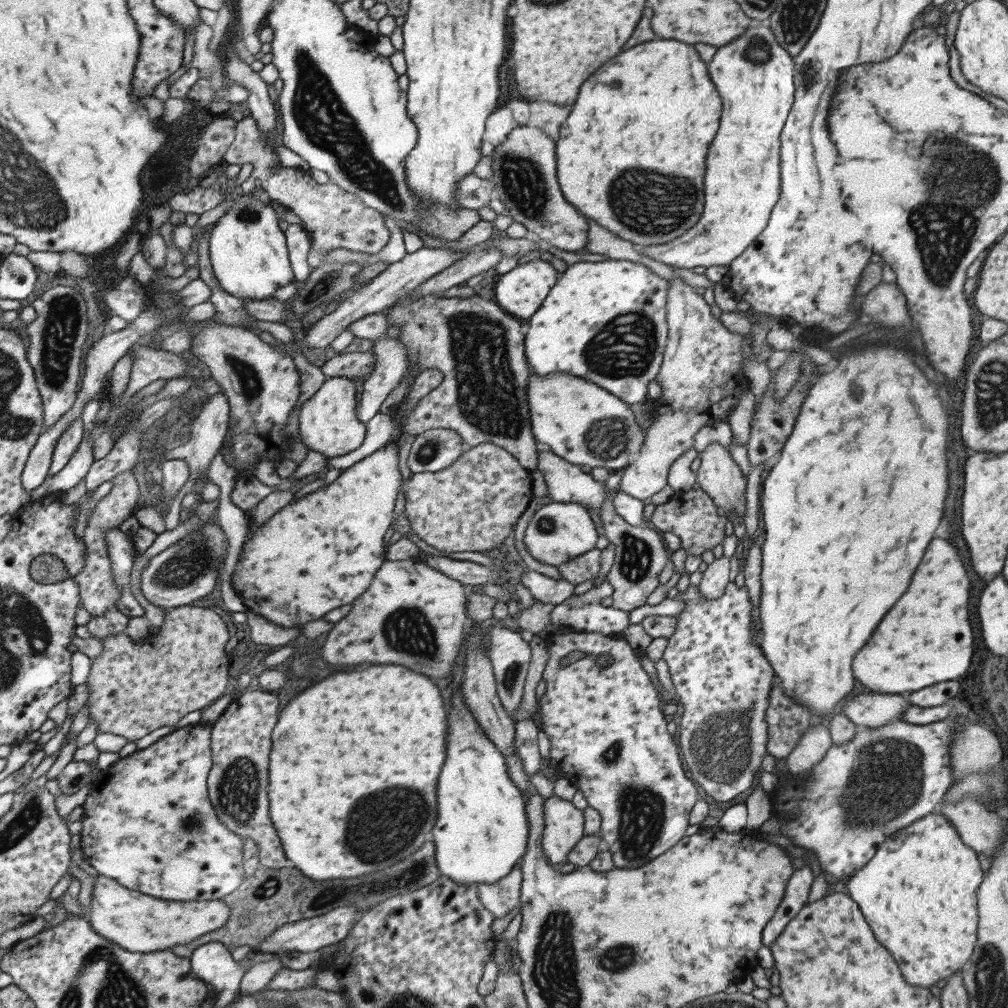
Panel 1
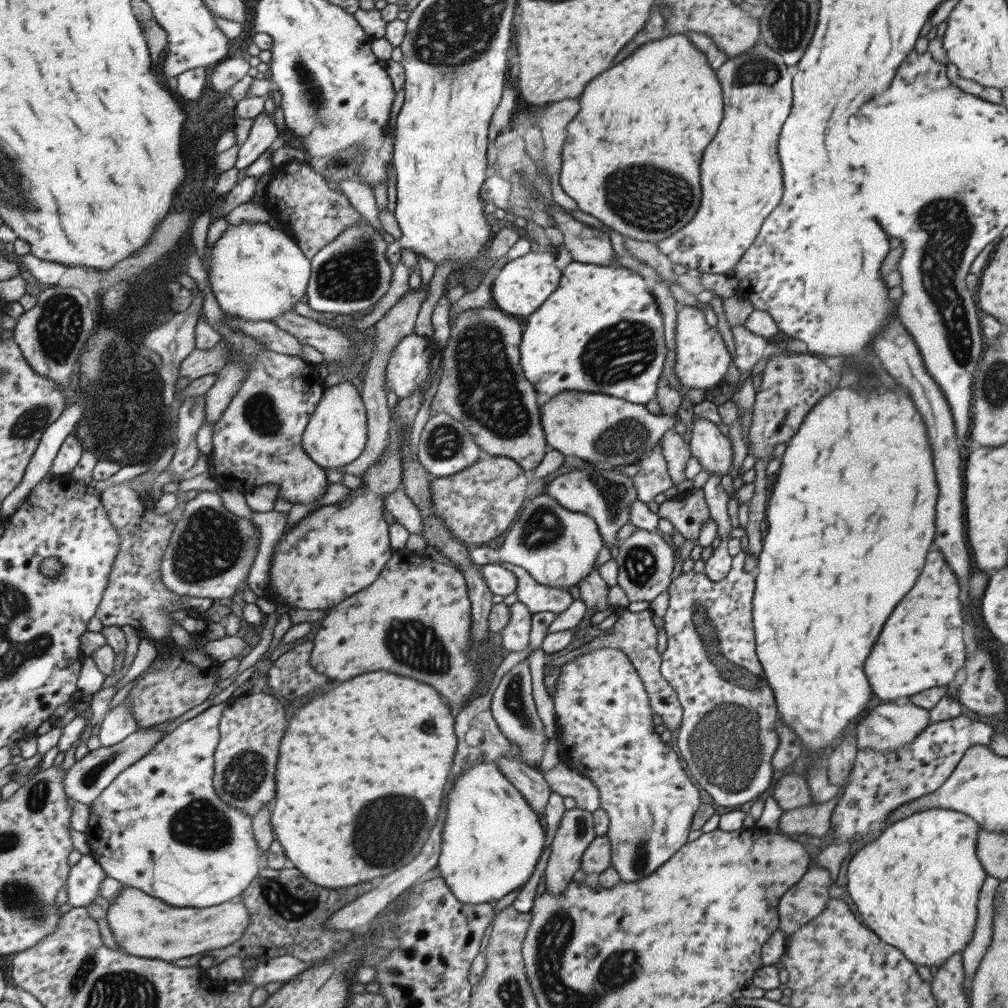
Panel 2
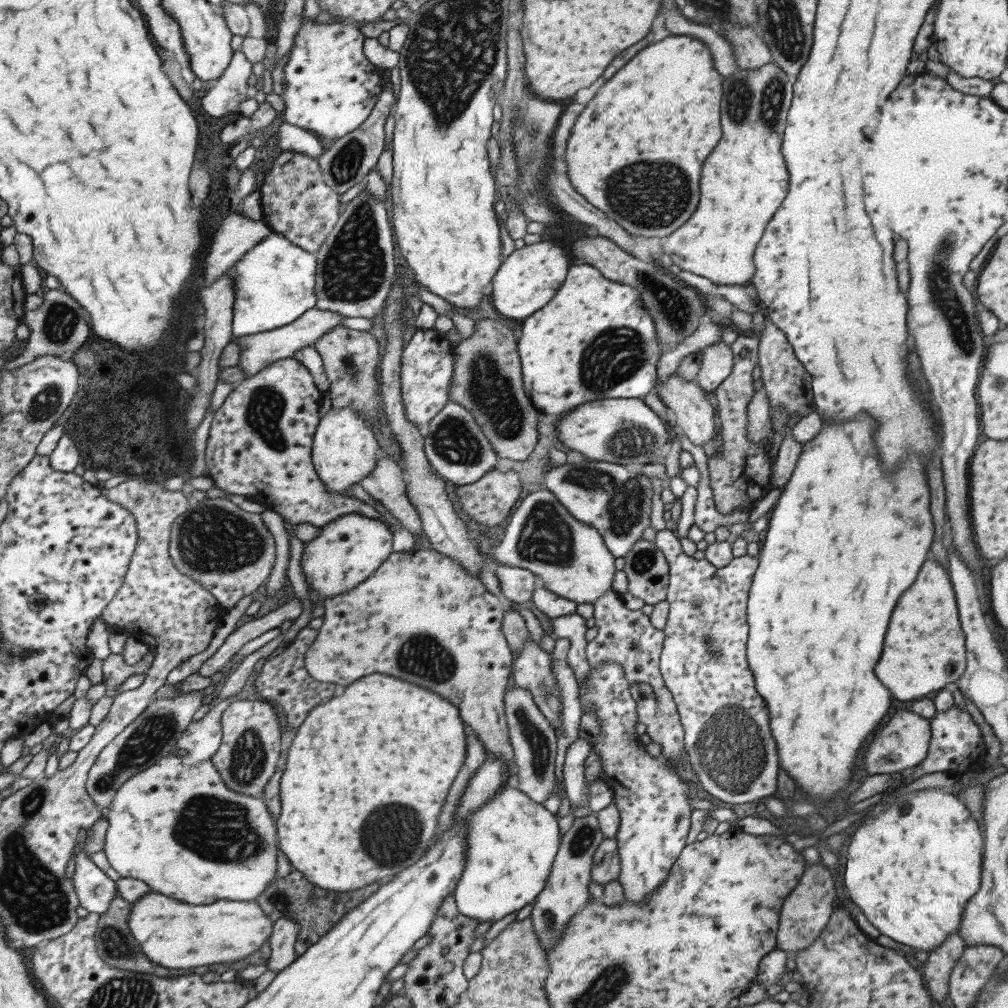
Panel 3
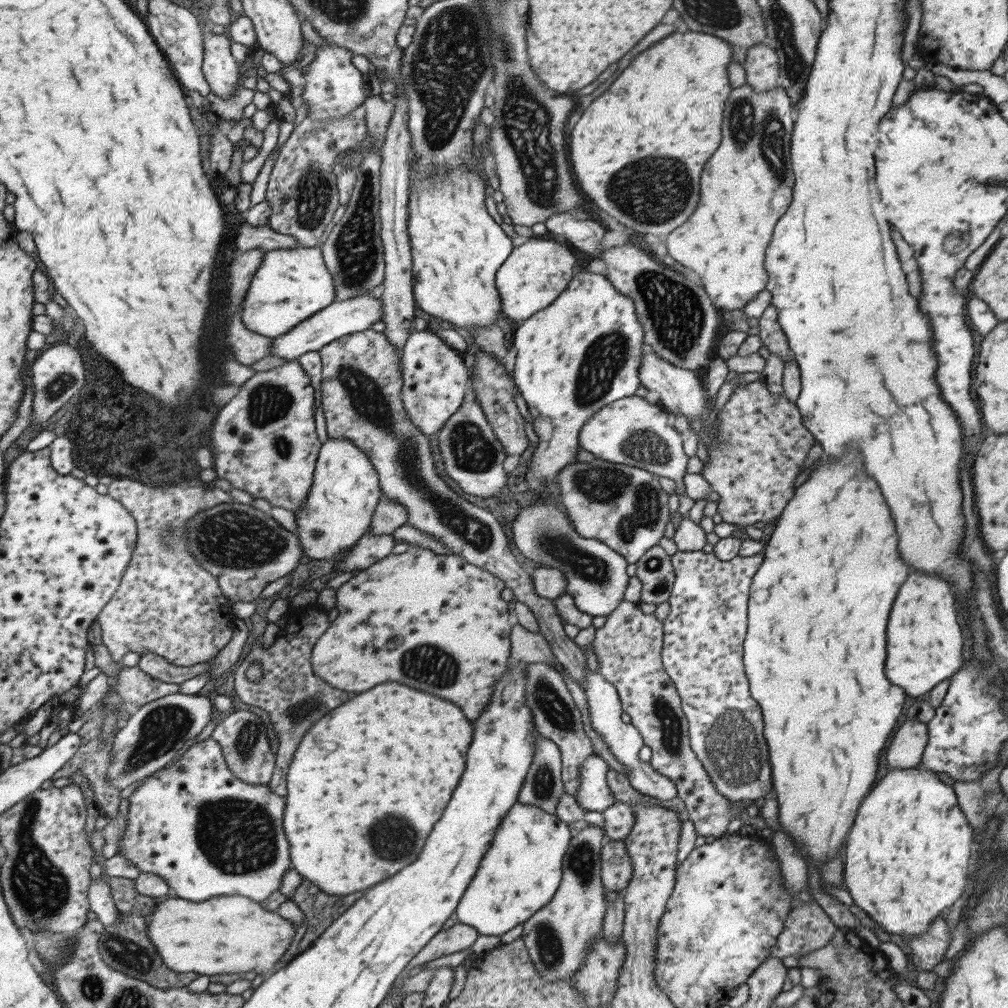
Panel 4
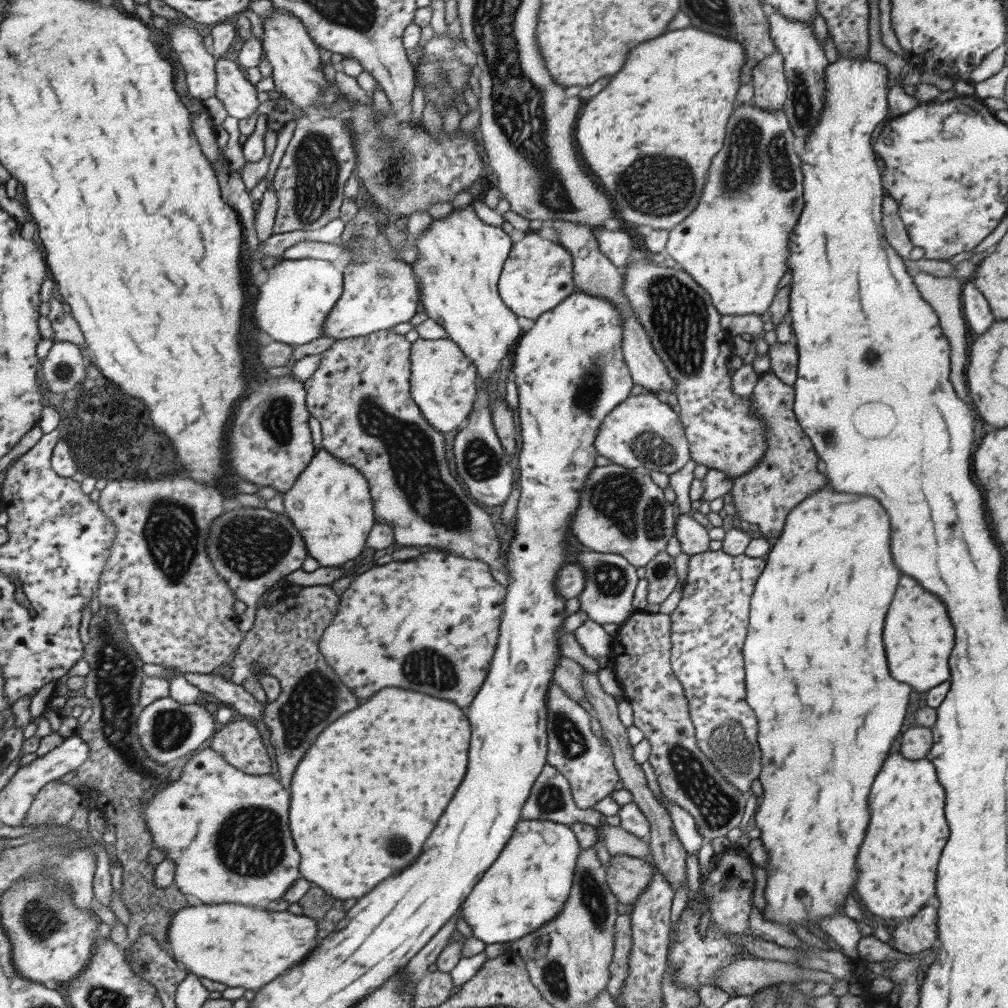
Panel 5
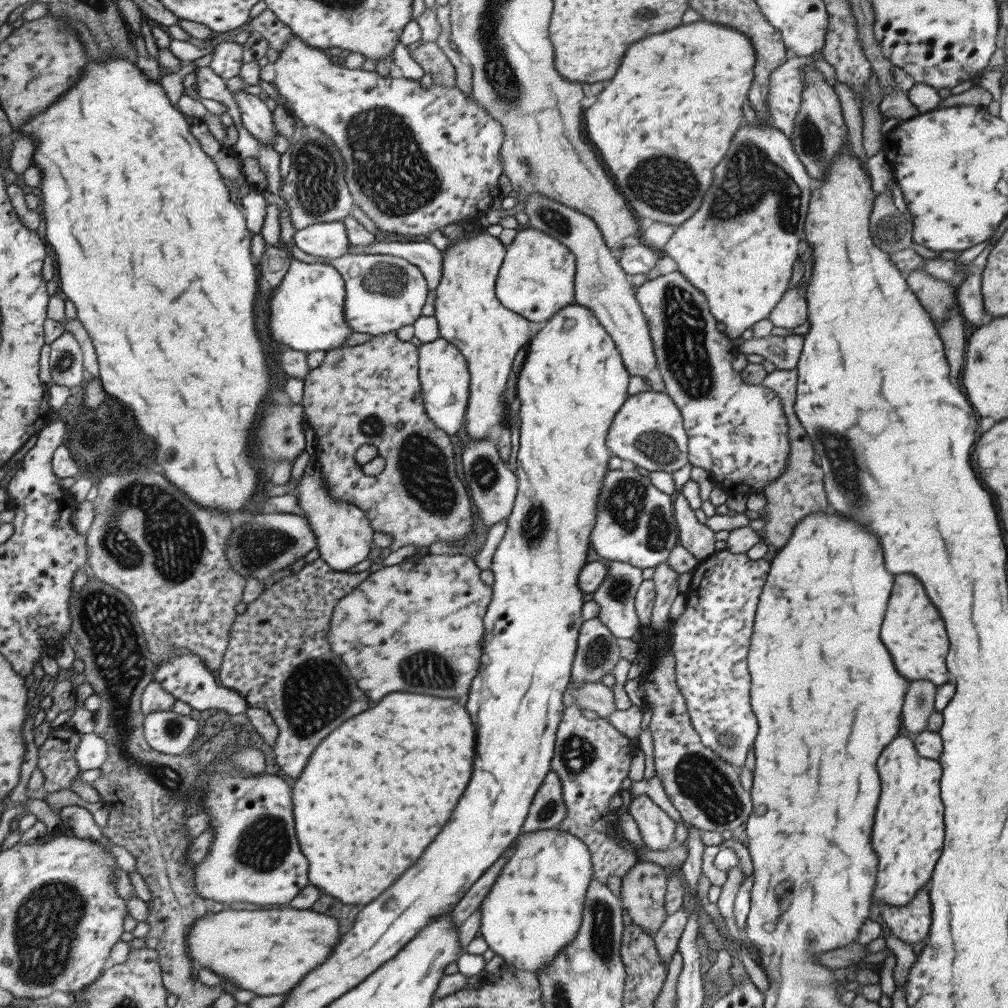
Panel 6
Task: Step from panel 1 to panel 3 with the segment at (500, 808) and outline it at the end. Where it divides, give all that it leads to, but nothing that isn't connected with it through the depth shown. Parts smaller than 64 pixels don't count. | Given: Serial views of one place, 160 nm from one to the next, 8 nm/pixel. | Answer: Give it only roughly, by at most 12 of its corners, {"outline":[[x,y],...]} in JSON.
{"outline":[[503,785],[466,818],[457,912],[493,924],[535,901],[555,814]]}

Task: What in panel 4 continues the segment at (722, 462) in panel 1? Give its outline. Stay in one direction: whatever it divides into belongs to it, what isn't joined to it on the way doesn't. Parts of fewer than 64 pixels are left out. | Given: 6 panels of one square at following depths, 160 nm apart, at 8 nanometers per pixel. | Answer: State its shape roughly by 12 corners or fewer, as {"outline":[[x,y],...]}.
{"outline":[[642,351],[638,379],[689,420],[706,410],[697,374]]}

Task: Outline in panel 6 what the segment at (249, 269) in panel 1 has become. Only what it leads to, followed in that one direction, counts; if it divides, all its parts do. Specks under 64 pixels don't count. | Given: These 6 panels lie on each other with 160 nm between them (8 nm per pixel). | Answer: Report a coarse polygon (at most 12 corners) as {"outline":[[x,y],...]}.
{"outline":[[291,258],[271,289],[275,343],[341,347],[344,282],[327,263]]}

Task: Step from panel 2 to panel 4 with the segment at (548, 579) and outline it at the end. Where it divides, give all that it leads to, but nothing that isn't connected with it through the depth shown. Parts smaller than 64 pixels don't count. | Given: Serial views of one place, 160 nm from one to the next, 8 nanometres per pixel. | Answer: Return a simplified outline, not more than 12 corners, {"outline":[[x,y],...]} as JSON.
{"outline":[[558,499],[522,508],[511,542],[560,570],[565,594],[605,616],[622,599],[627,561],[579,536]]}

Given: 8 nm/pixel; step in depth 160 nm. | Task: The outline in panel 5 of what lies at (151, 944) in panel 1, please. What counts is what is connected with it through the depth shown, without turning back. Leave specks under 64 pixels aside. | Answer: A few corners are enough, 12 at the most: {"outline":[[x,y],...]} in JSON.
{"outline":[[193,902],[167,951],[197,978],[255,992],[319,945],[315,922]]}

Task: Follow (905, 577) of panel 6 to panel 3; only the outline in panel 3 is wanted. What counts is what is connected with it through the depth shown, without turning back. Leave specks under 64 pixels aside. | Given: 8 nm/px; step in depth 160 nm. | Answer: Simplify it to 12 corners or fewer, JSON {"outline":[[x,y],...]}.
{"outline":[[923,562],[873,668],[895,700],[963,674],[945,570]]}

